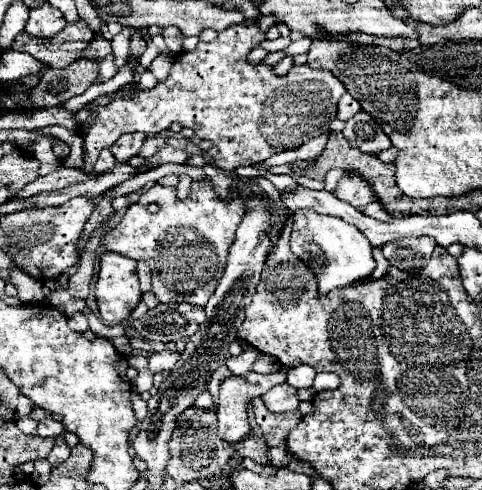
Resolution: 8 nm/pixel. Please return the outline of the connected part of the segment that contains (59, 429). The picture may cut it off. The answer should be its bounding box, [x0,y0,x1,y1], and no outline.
[38,416,64,438]

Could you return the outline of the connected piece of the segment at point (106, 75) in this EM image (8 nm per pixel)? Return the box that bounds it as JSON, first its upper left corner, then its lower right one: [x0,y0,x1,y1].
[94,54,118,84]

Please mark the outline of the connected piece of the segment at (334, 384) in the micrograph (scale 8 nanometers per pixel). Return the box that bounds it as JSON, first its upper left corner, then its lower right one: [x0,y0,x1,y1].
[312,374,340,392]

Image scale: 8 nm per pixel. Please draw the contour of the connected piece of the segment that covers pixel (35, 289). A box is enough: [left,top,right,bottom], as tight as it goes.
[4,268,46,304]

